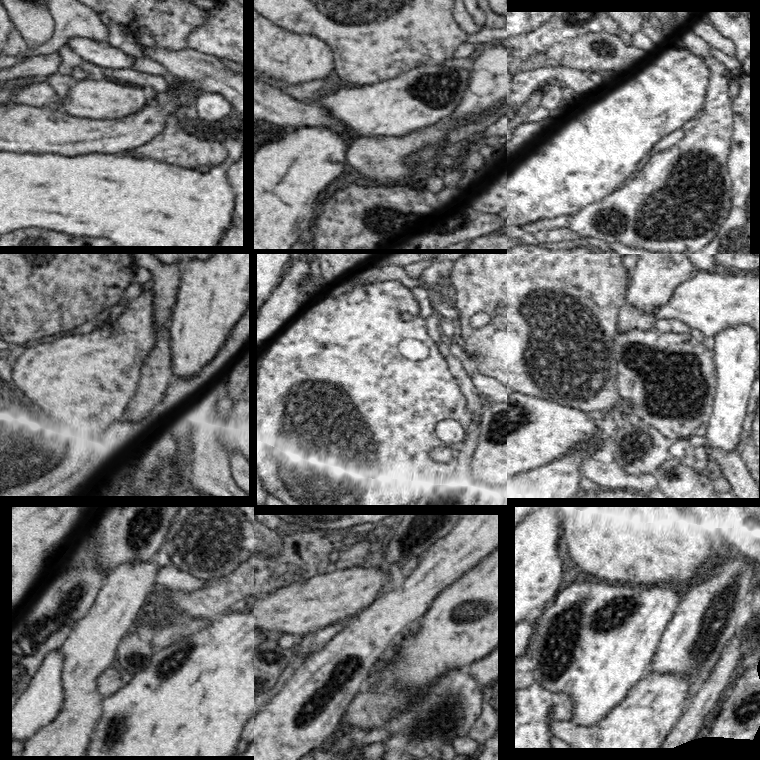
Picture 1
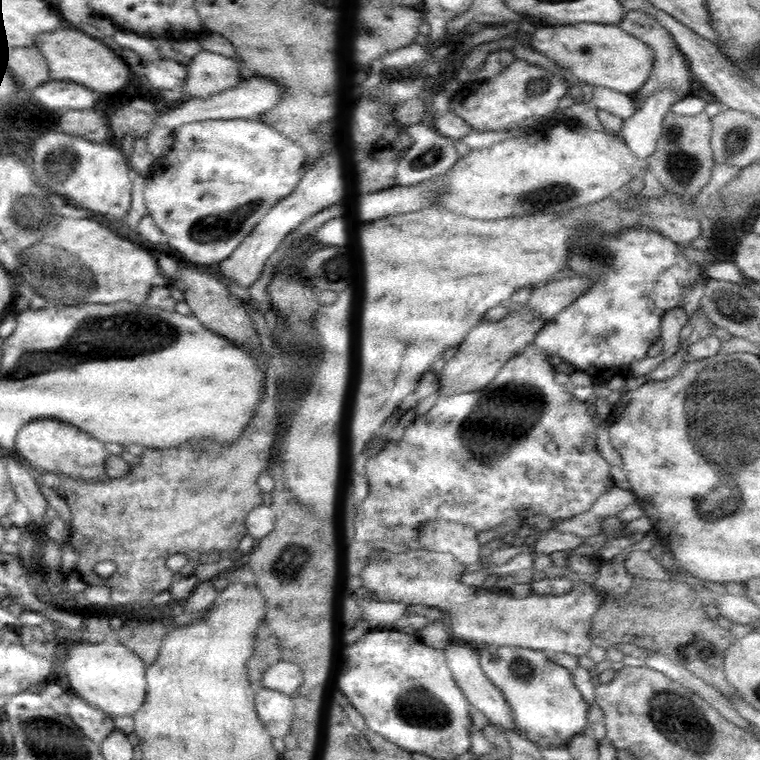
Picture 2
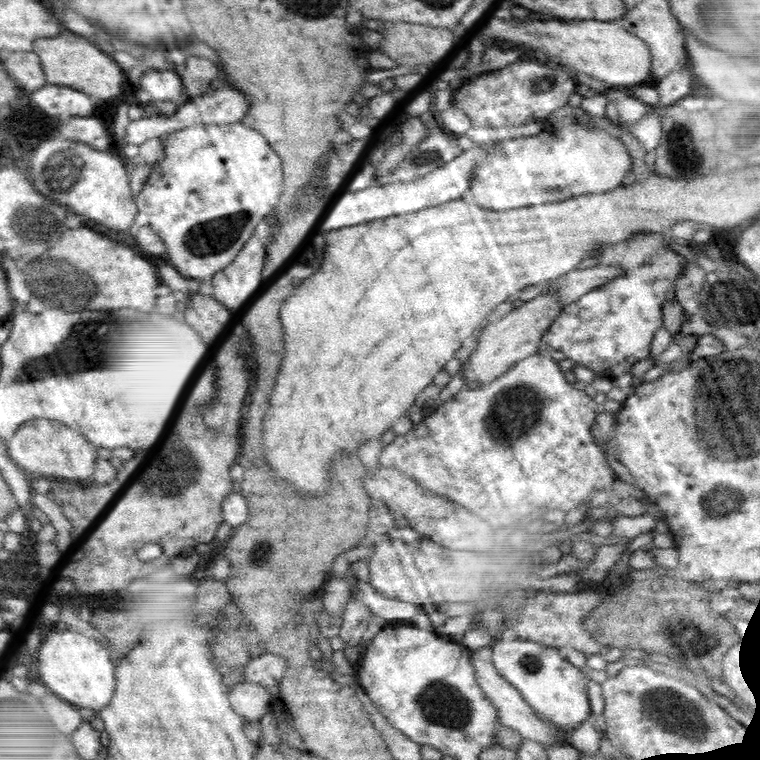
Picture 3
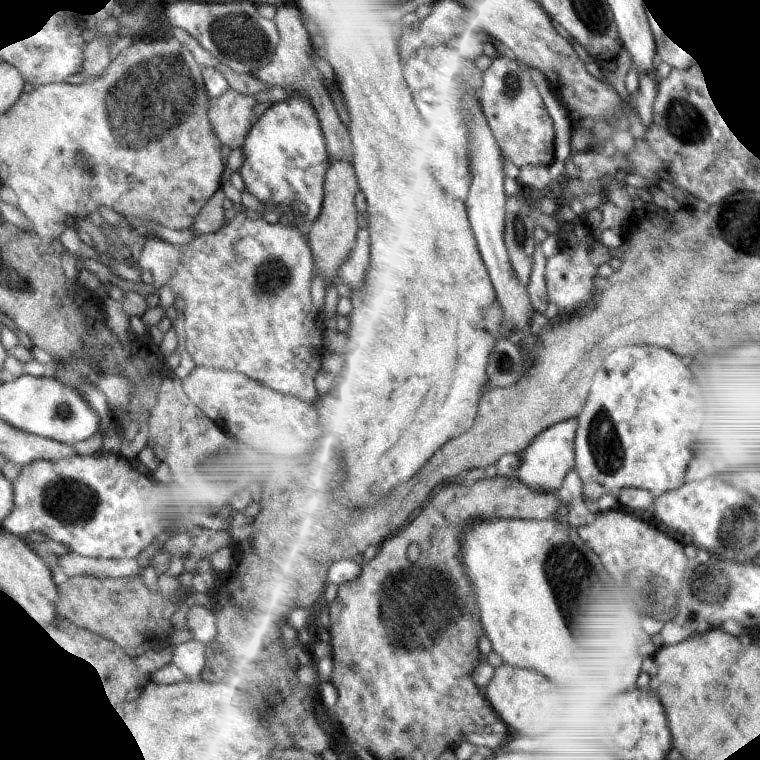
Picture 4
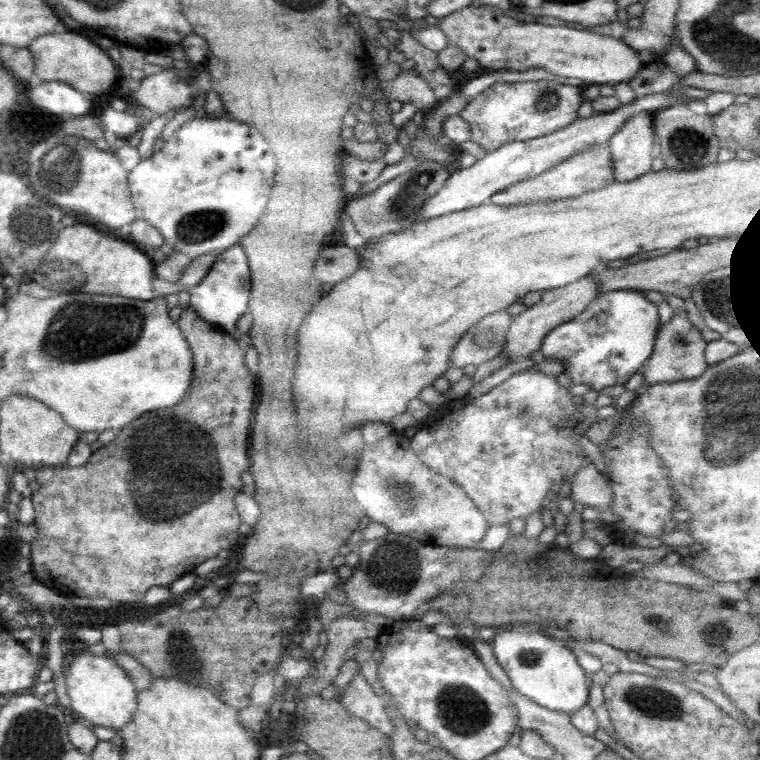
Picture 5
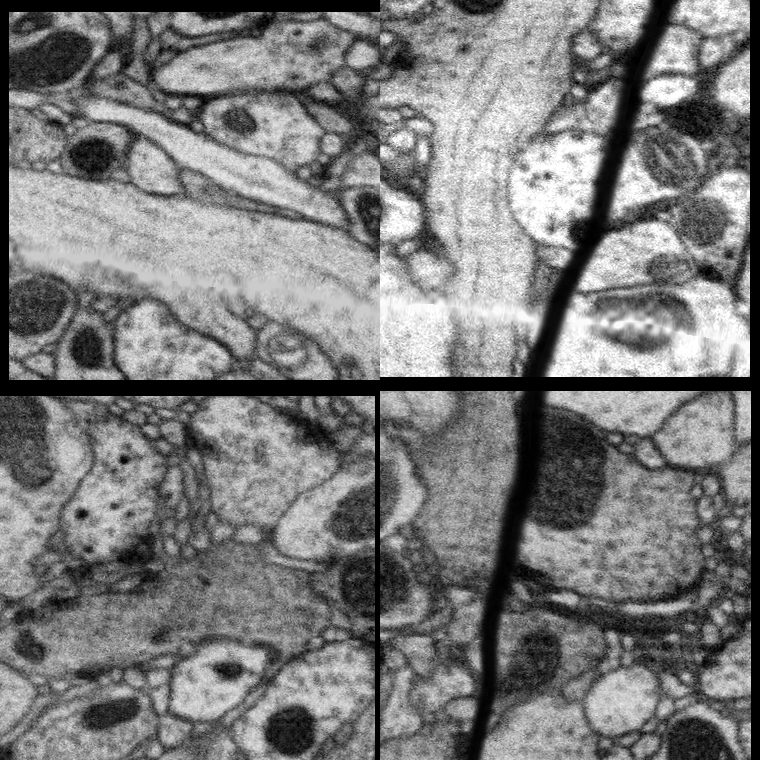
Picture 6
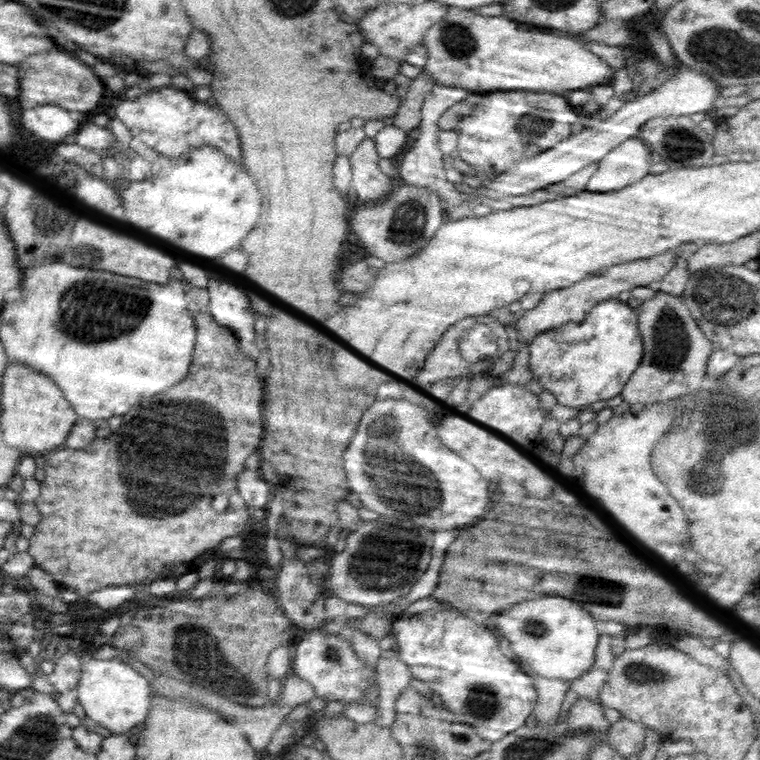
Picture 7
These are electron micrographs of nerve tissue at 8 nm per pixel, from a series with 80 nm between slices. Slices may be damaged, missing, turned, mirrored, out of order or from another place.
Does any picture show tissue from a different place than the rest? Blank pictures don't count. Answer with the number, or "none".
1

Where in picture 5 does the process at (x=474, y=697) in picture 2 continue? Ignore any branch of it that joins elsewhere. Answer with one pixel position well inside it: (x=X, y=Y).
(x=578, y=751)

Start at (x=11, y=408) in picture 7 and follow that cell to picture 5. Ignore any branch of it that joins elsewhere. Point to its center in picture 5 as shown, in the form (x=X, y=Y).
(x=29, y=433)

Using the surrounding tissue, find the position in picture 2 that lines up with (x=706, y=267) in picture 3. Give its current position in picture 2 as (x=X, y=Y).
(x=704, y=271)

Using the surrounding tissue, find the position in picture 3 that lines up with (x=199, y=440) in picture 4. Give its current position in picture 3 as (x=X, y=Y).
(x=425, y=564)

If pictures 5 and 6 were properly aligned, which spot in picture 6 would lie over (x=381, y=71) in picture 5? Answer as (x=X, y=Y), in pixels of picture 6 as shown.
(x=389, y=72)

